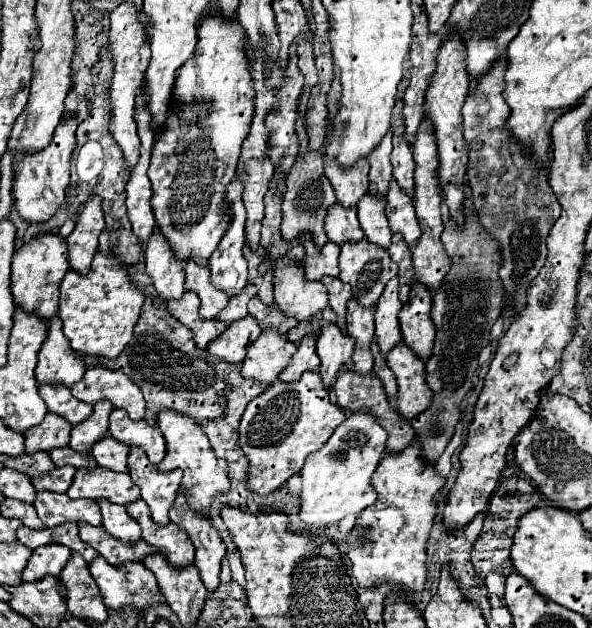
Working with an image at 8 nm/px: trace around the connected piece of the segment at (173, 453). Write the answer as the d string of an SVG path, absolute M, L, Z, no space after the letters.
M161 411L157 417L157 427L163 433L165 441L167 441L167 453L163 457L163 461L159 463L159 469L171 471L171 469L183 469L183 481L181 487L187 489L187 501L191 505L191 509L207 513L211 499L229 489L229 477L227 477L227 469L219 467L219 461L209 445L207 435L201 431L201 427L195 423L195 419L191 419L185 413L175 413L175 411Z

